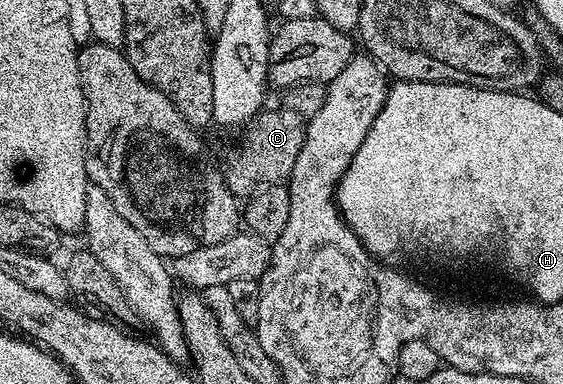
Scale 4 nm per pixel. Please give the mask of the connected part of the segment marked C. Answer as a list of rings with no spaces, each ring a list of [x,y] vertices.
[[[260,111],[259,115],[246,125],[247,141],[236,156],[231,156],[225,164],[227,189],[236,198],[250,198],[256,192],[263,192],[269,186],[287,184],[291,178],[293,166],[297,166],[297,156],[301,154],[301,146],[305,135],[304,117],[294,116],[292,112]]]

